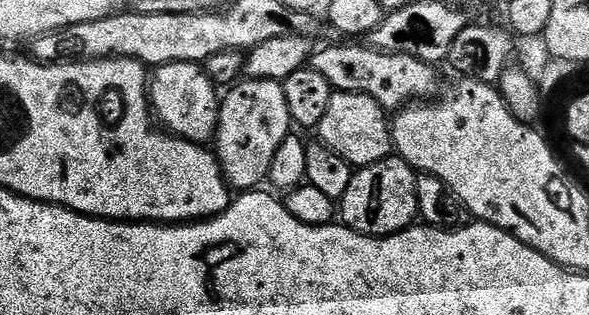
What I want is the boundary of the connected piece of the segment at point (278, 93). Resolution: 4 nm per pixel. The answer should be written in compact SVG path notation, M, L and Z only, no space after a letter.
M244 78L228 95L222 96L219 105L219 123L215 127L213 140L213 154L223 168L223 177L235 189L255 189L259 183L268 178L273 163L273 153L277 153L277 145L285 141L292 134L293 124L289 105L285 102L285 89L277 79L249 79Z

